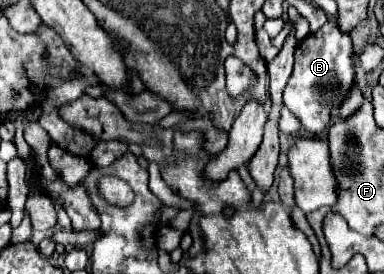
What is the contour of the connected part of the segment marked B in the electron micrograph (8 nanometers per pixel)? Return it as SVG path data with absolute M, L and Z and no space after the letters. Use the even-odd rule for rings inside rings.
M327 21L319 31L309 33L299 41L293 73L283 89L283 103L297 115L307 131L321 133L329 125L335 107L339 107L343 97L347 97L347 89L351 89L355 77L355 69L351 69L351 49L351 37L343 33L335 21Z

